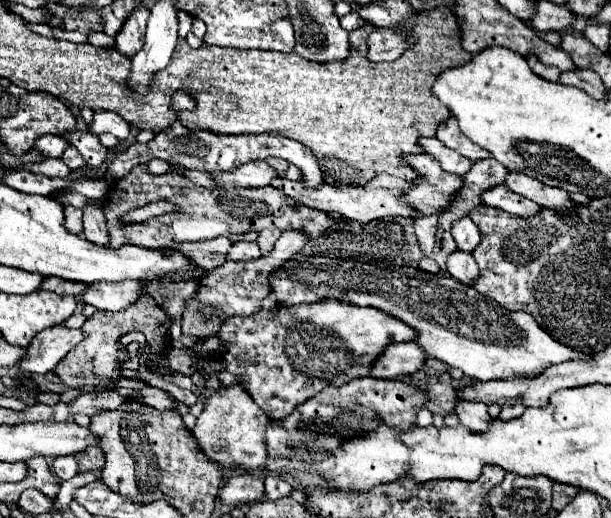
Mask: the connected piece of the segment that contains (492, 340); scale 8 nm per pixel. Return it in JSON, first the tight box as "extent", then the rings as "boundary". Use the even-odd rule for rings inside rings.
{"extent":[272,260,586,382],"boundary":[[[290,260],[274,272],[272,292],[282,306],[340,300],[346,304],[380,308],[412,326],[418,332],[416,342],[430,358],[452,368],[460,368],[464,376],[478,382],[512,380],[520,376],[534,378],[548,366],[586,358],[584,354],[556,342],[530,314],[508,312],[488,296],[476,292],[472,286],[410,266],[388,268],[372,262],[330,260],[330,264],[310,264],[308,260]]]}

